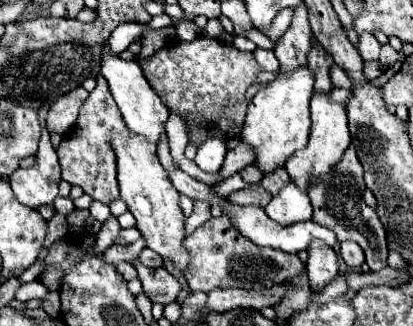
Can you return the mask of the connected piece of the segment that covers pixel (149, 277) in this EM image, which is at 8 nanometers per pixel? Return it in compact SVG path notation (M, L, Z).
M135 261L133 265L139 271L139 281L143 283L143 293L153 303L167 305L177 299L181 285L173 275L169 275L165 269L147 269L139 261Z

